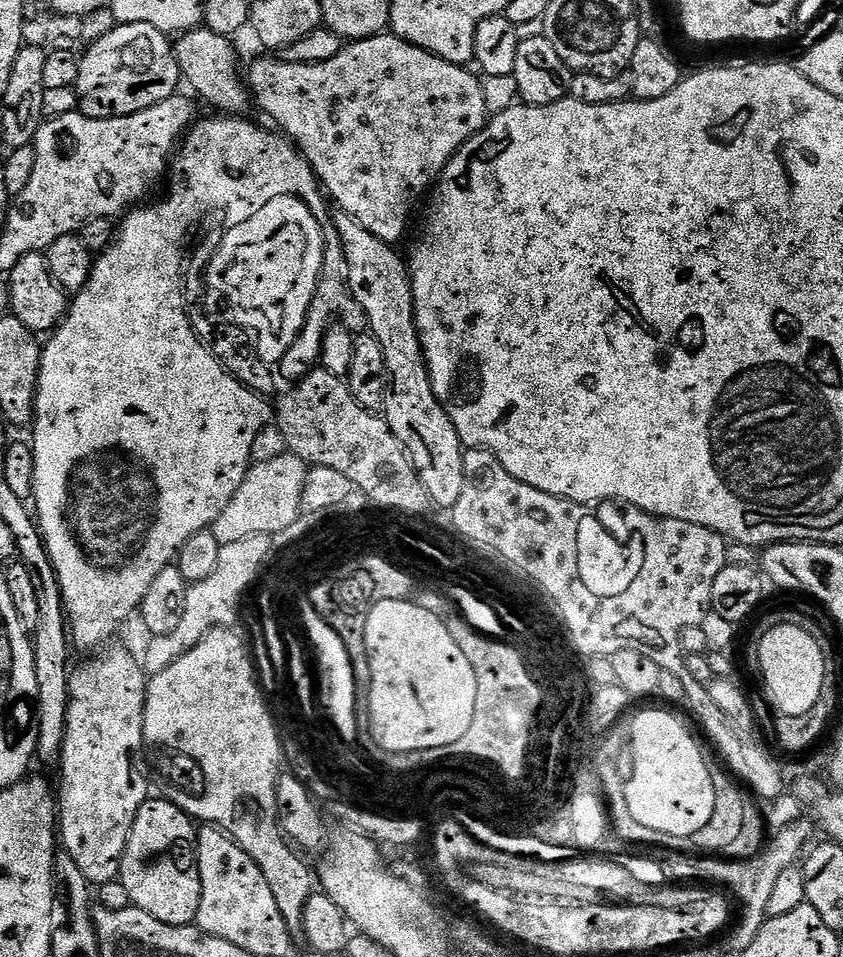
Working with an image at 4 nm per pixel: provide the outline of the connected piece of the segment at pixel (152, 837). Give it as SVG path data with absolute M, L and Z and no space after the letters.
M149 798L136 812L127 833L128 841L118 861L120 866L118 884L124 887L125 894L132 899L129 901L135 907L149 912L151 916L167 924L191 925L196 919L200 901L200 875L196 869L194 851L197 829L192 828L191 818L178 805L171 804L168 800Z

